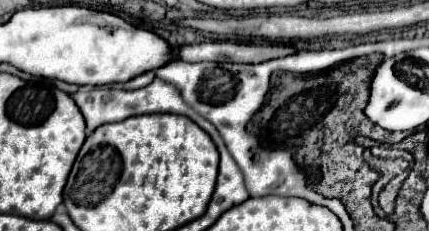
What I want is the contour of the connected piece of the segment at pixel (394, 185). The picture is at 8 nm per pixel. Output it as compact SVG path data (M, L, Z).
M407 170L406 172L402 172L402 174L398 174L396 178L392 178L392 180L382 188L378 202L380 202L380 208L382 208L386 214L392 214L392 210L394 210L394 200L396 200L396 194L398 194L398 188L400 188L400 184L404 182L404 178L408 176L409 172L410 170Z

